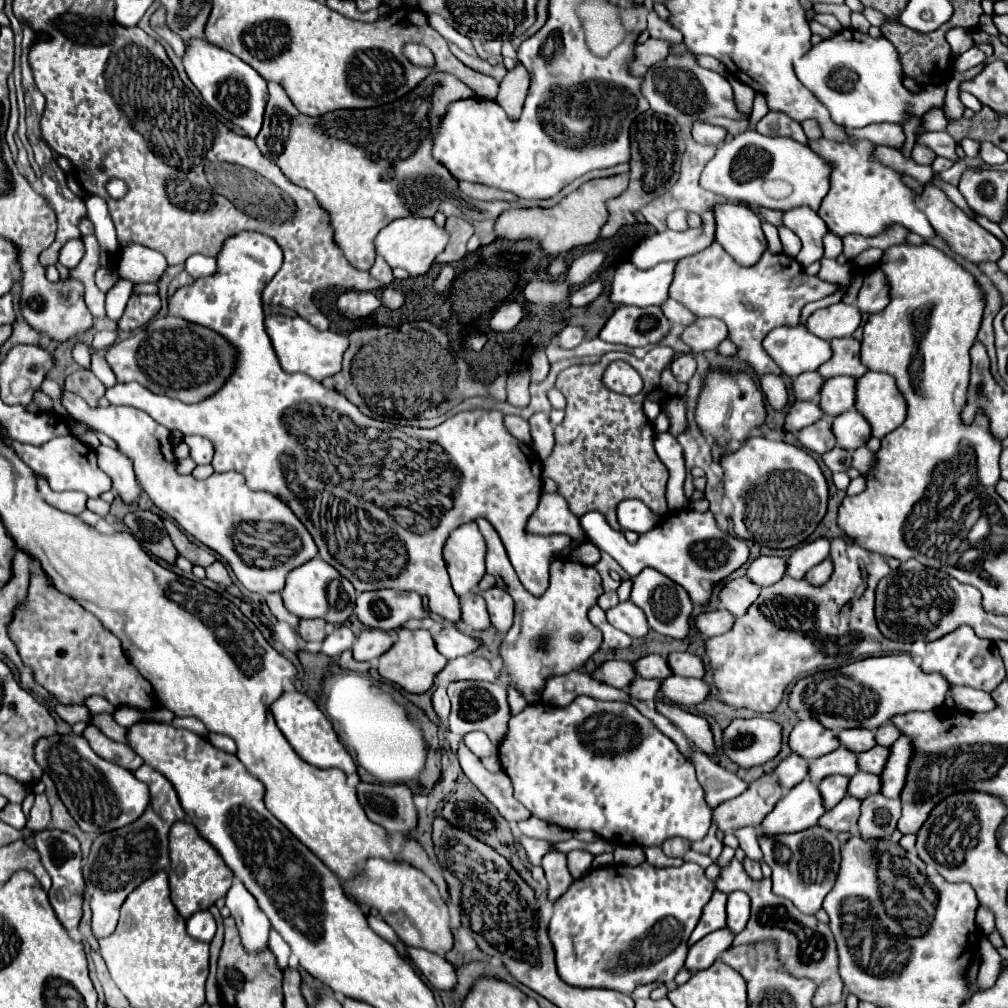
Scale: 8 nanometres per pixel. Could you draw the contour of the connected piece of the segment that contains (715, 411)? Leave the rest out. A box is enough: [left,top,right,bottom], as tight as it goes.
[696,374,766,444]

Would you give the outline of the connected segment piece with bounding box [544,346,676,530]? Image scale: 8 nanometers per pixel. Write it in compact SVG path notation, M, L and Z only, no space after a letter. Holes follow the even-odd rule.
M654 346L652 350L648 350L648 354L644 356L644 358L634 358L634 356L630 356L630 354L626 354L626 352L608 352L608 354L604 354L602 358L600 358L600 362L596 362L596 364L578 364L578 366L570 366L570 368L566 368L566 370L562 370L560 374L558 374L558 380L556 380L556 388L566 396L566 400L568 400L568 406L566 406L566 418L562 420L562 424L560 426L556 426L554 428L554 436L556 436L556 448L554 448L554 452L548 456L548 466L546 466L546 462L544 462L544 476L548 474L552 480L556 480L556 484L558 484L558 494L560 496L564 496L564 500L568 502L568 508L570 508L570 512L576 512L576 516L582 516L582 514L586 514L586 512L590 512L590 510L596 510L596 512L600 512L600 514L604 514L604 518L606 518L606 522L614 528L614 530L620 530L620 526L616 524L616 506L622 502L622 500L626 500L626 498L636 498L636 500L642 500L654 514L664 514L666 510L668 510L668 506L666 506L666 482L668 482L668 478L670 478L670 474L668 474L668 468L664 466L664 462L656 456L656 452L652 450L652 440L654 440L654 430L652 430L652 426L648 424L648 420L646 420L646 414L644 414L644 408L642 408L642 404L644 404L644 392L650 392L652 388L658 388L660 386L660 376L662 376L662 372L666 370L666 366L670 364L670 360L674 358L674 350L670 348L670 346ZM614 360L624 360L624 362L628 362L630 366L634 366L636 370L638 370L638 374L642 376L642 380L644 380L644 392L642 392L642 396L624 396L624 394L616 394L616 392L612 392L612 390L608 390L606 388L606 384L602 382L602 378L604 378L604 372L606 372L606 368L614 362Z

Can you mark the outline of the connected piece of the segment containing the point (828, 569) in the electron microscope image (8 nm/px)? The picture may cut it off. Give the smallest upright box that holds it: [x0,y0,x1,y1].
[804,560,832,586]

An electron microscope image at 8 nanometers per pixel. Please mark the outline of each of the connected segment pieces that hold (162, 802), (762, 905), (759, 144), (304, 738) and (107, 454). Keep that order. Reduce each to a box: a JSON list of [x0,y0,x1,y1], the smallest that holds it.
[[82,764,186,938],[716,858,842,1006],[700,130,828,210],[272,692,356,776],[98,446,142,504]]

